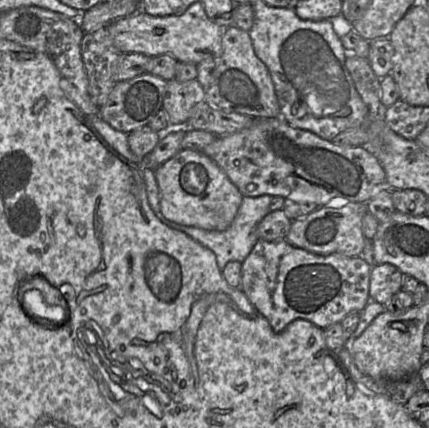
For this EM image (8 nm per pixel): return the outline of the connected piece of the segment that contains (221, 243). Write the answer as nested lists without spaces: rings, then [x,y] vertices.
[[[268,194],[250,197],[243,196],[241,205],[236,217],[231,225],[224,231],[208,231],[198,227],[181,225],[173,221],[163,219],[163,223],[170,227],[176,228],[189,235],[200,244],[210,249],[216,256],[217,265],[220,270],[224,269],[230,261],[242,263],[250,254],[254,245],[258,241],[257,228],[261,220],[269,213],[272,196]]]

